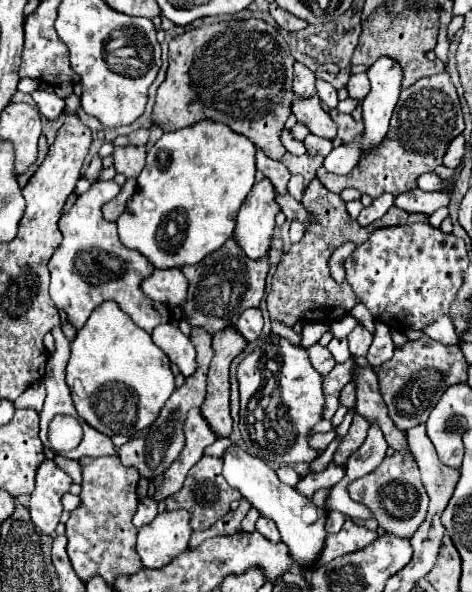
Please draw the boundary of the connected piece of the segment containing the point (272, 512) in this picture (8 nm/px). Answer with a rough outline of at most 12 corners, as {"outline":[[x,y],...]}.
{"outline":[[232,443],[224,479],[312,565],[328,513]]}

